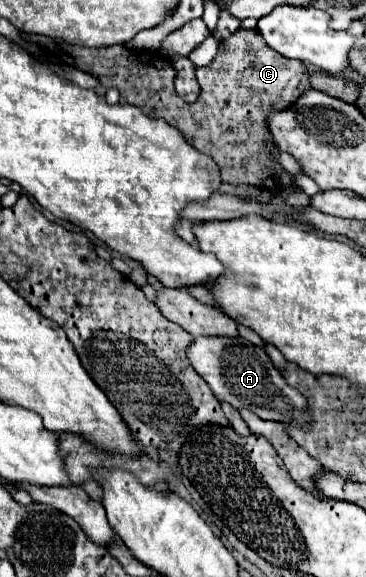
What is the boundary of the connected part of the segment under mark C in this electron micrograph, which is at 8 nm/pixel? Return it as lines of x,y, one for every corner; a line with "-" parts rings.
238,28
230,38
220,42
218,54
210,66
196,68
196,80
202,92
194,104
182,102
176,94
176,70
162,52
140,52
126,48
124,44
84,48
32,34
22,34
22,38
44,46
44,50
54,54
60,62
96,76
104,88
116,88
120,92
120,104
138,106
146,116
162,118
178,128
188,144
214,158
222,170
224,182
234,186
260,186
270,192
282,192
286,186
292,186
292,176
284,172
278,164
278,156
272,152
274,140
268,118
272,110
290,108
306,90
310,90
308,68
300,60
288,60
268,48
258,30

